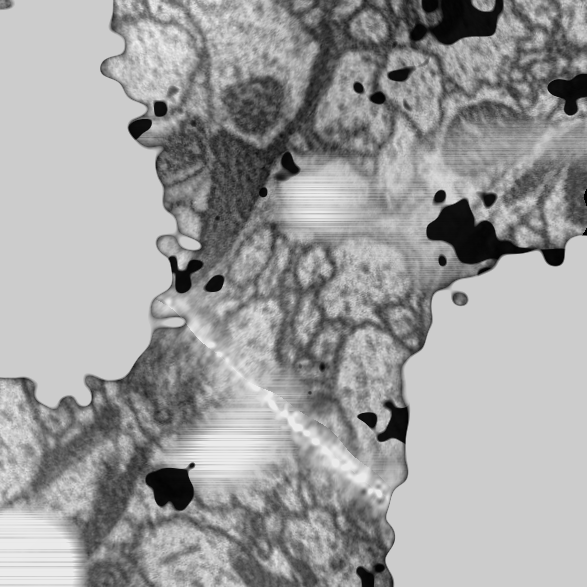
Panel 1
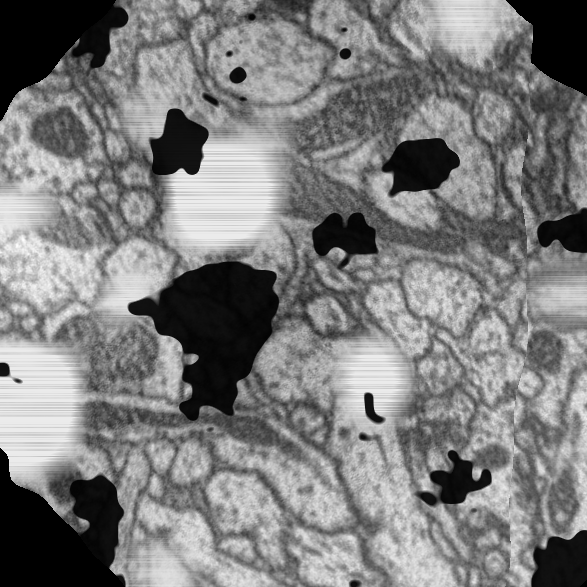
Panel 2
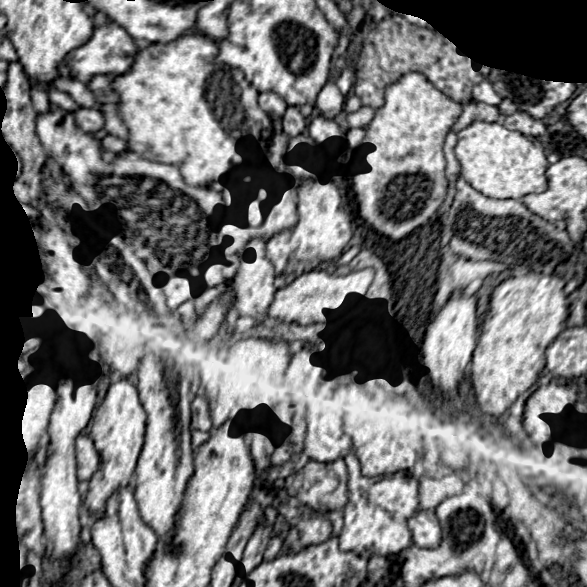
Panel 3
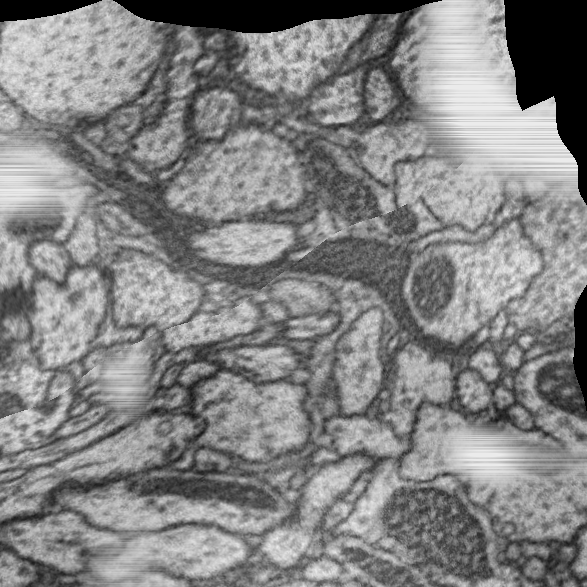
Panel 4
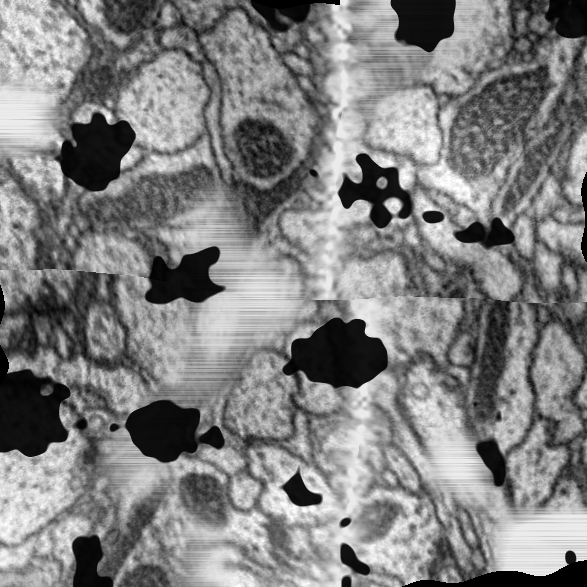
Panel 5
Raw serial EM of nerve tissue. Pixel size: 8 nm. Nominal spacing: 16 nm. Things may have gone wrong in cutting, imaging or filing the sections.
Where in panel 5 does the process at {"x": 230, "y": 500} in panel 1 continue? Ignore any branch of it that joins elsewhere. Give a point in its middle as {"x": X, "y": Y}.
{"x": 245, "y": 488}

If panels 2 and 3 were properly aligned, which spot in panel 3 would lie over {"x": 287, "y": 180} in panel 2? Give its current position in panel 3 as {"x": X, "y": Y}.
{"x": 420, "y": 245}

